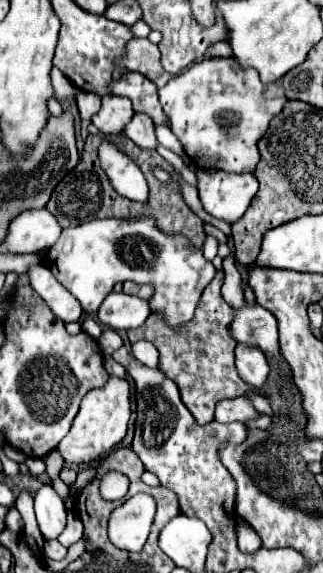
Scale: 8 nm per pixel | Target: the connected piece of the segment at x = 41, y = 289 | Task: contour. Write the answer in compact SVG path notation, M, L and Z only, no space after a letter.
M33 266L27 274L31 280L31 288L53 310L57 318L61 318L63 322L77 322L81 318L83 310L79 302L75 302L75 298L71 298L71 294L57 282L48 266Z

